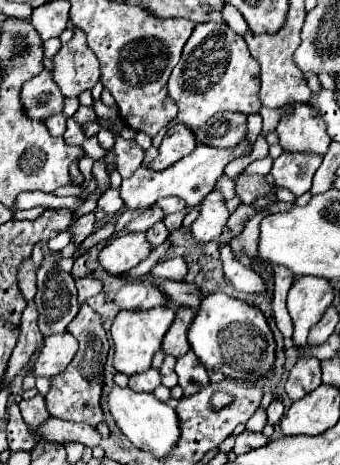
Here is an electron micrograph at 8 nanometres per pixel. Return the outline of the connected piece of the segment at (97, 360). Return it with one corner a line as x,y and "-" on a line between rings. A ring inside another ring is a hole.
80,304
76,318
68,324
68,332
78,340
80,348
74,360
68,364
66,372
58,374
52,380
52,388
46,394
46,406
52,416
72,420
72,422
86,422
90,426
98,426
104,422
104,412
100,406
102,388
104,388
104,364
108,355
108,338
102,326
101,317
88,304

